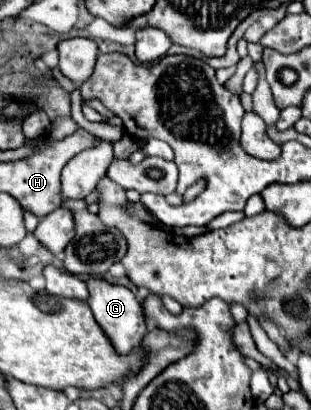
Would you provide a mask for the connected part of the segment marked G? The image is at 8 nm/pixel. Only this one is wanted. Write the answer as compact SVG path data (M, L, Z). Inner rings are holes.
M89 279L87 287L89 287L89 307L95 315L95 321L99 323L99 327L103 329L103 333L107 335L107 339L111 341L115 351L119 351L121 355L129 355L133 349L137 349L141 345L143 337L147 335L141 303L127 287L113 285L103 279Z

